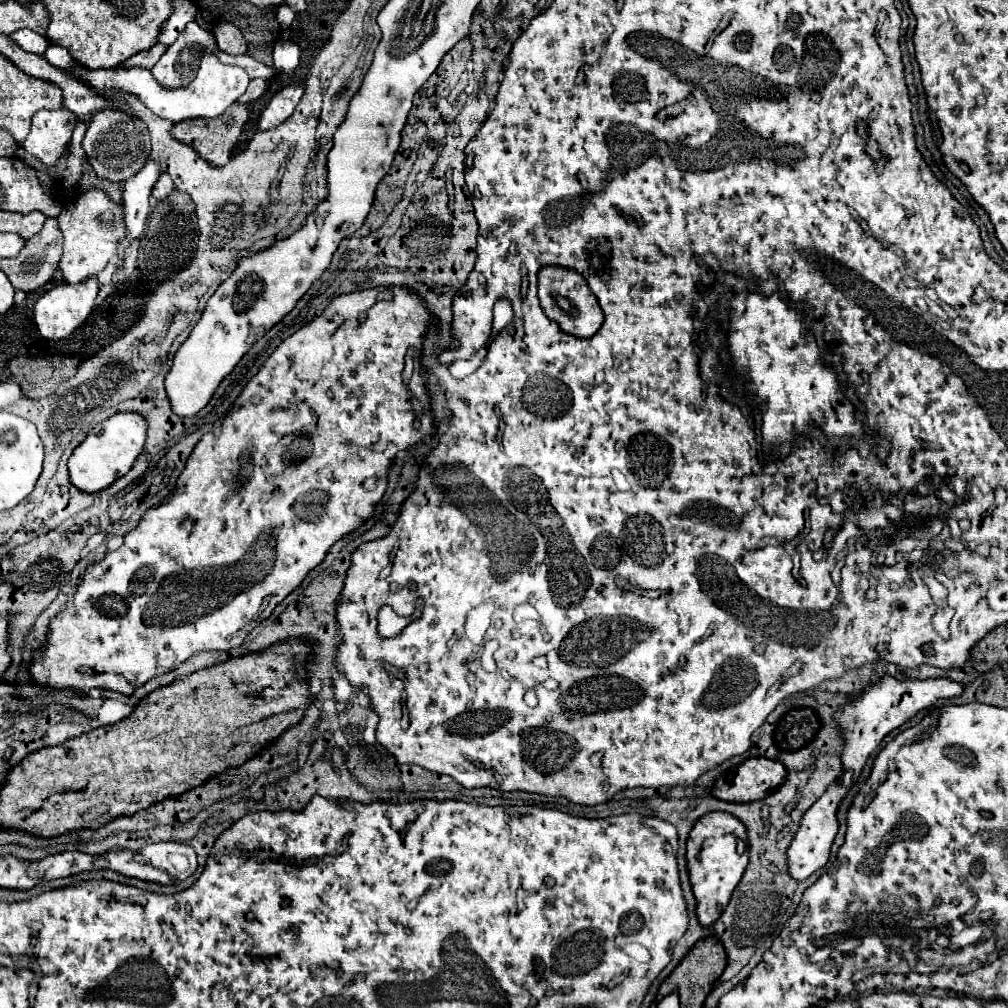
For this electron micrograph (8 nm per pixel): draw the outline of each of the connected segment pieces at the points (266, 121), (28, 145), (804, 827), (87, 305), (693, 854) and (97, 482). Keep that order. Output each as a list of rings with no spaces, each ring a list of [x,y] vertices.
[[[299,84],[279,90],[271,98],[271,102],[263,108],[263,112],[259,114],[257,130],[265,132],[265,130],[275,128],[277,124],[283,124],[293,114],[293,110],[295,110],[297,102],[301,100],[301,96],[303,96],[303,86],[299,86]]]
[[[39,110],[33,116],[29,136],[21,144],[23,150],[39,158],[45,166],[55,166],[71,140],[75,118],[69,110]]]
[[[831,784],[825,794],[803,814],[801,818],[801,826],[797,830],[797,838],[793,838],[793,844],[789,846],[789,872],[795,880],[805,880],[807,876],[811,876],[815,870],[823,868],[829,862],[829,852],[831,852],[831,844],[837,836],[837,808],[841,804],[841,800],[845,798],[845,788],[841,784]]]
[[[89,278],[89,280],[83,280],[81,284],[57,284],[53,286],[51,290],[47,290],[39,300],[37,304],[33,306],[35,310],[35,316],[33,316],[33,322],[39,330],[39,334],[47,340],[61,340],[61,338],[67,338],[75,328],[79,328],[87,316],[91,314],[93,310],[93,302],[95,302],[95,296],[99,292],[99,284],[97,284],[97,278]]]
[[[709,812],[695,822],[687,840],[687,868],[697,898],[697,916],[703,926],[711,926],[721,916],[749,864],[749,854],[735,850],[735,838],[747,838],[745,824],[729,812]]]
[[[119,412],[101,424],[97,424],[89,436],[75,448],[69,458],[69,478],[83,492],[99,492],[101,488],[111,486],[117,478],[125,476],[139,454],[143,452],[147,440],[147,420],[137,412]]]

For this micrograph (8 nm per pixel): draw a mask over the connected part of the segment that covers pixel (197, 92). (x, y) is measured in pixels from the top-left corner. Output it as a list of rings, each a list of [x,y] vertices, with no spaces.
[[[51,44],[45,52],[45,58],[49,64],[65,70],[65,72],[73,72],[73,76],[77,76],[79,80],[83,80],[85,84],[89,84],[95,90],[101,92],[109,92],[109,90],[121,90],[127,94],[135,94],[139,96],[157,116],[173,120],[173,122],[181,122],[181,120],[189,120],[189,118],[215,118],[221,116],[249,86],[249,76],[239,68],[239,66],[229,66],[229,64],[221,64],[215,56],[211,56],[211,60],[201,60],[201,68],[197,78],[183,88],[165,88],[161,84],[157,84],[157,80],[153,78],[153,74],[145,68],[113,68],[113,70],[87,70],[83,66],[79,66],[77,62],[73,62],[73,58],[69,56],[69,52],[61,46]]]

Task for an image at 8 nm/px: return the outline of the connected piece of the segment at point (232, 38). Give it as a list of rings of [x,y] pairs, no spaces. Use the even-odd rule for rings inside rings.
[[[217,22],[213,26],[213,32],[215,32],[215,38],[217,38],[217,46],[221,50],[225,50],[227,54],[245,54],[247,42],[245,42],[243,34],[239,32],[239,28],[235,24]]]

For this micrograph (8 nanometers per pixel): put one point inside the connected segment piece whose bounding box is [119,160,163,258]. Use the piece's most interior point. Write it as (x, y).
(136, 192)

